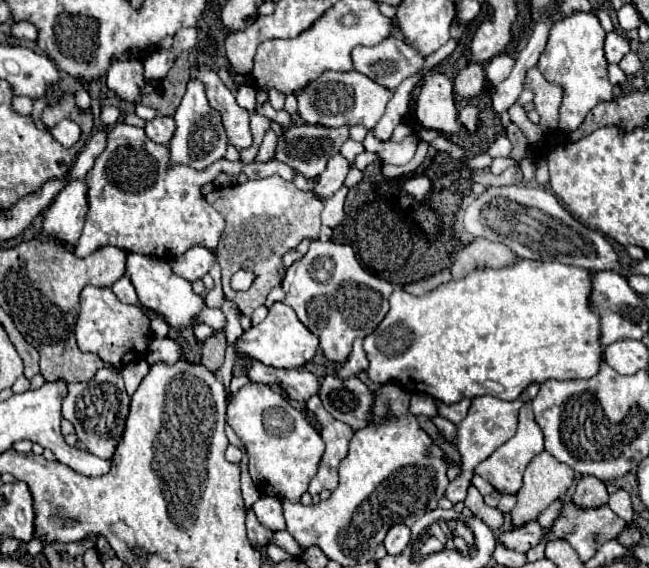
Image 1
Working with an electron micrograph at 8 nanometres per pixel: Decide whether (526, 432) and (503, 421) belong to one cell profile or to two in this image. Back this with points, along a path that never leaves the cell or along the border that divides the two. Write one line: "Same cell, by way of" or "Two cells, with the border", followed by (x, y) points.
Two cells, with the border (487, 457), (513, 437), (518, 427), (518, 412), (526, 403), (526, 400), (531, 401)

